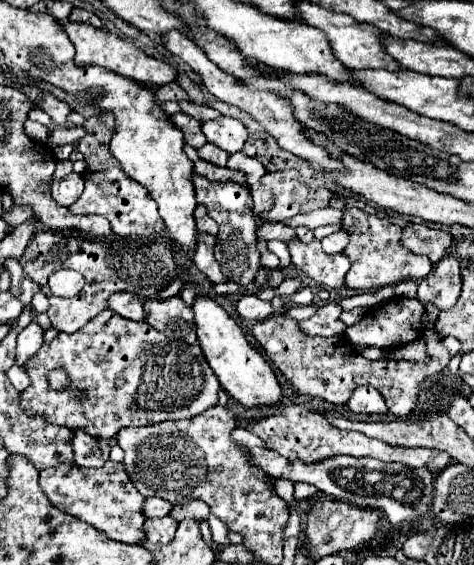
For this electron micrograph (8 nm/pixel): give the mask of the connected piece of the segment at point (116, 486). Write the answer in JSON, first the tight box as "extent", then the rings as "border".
{"extent":[40,461,144,545],"border":[[[106,461],[100,469],[84,469],[71,467],[62,463],[60,467],[40,471],[40,485],[48,495],[50,503],[62,507],[66,513],[90,523],[92,527],[104,531],[110,539],[128,543],[128,545],[142,545],[144,543],[144,501],[142,493],[134,487],[130,477],[126,475],[124,463]]]}

